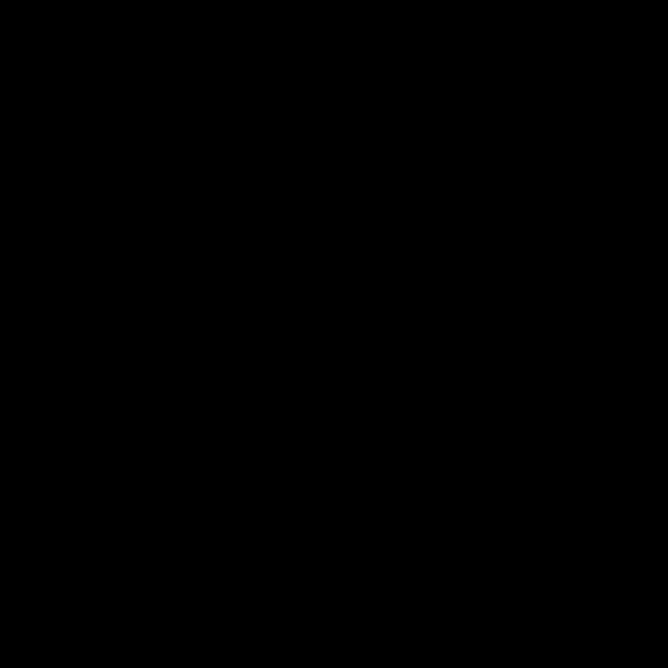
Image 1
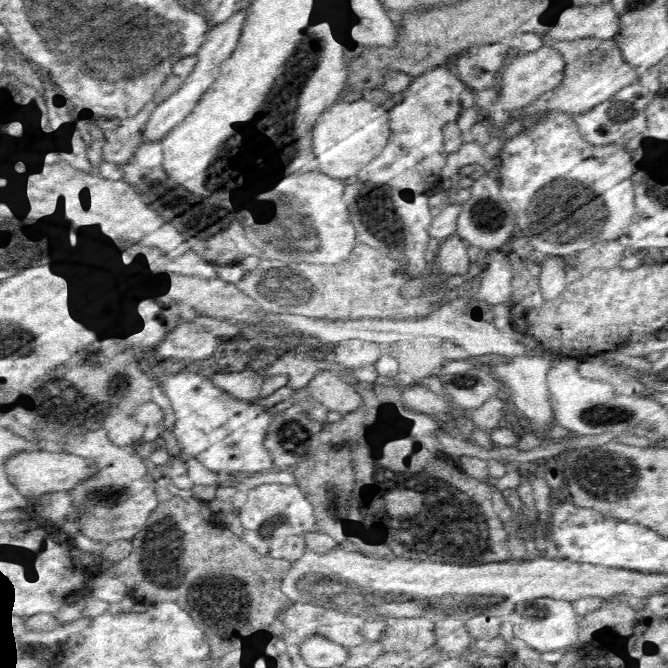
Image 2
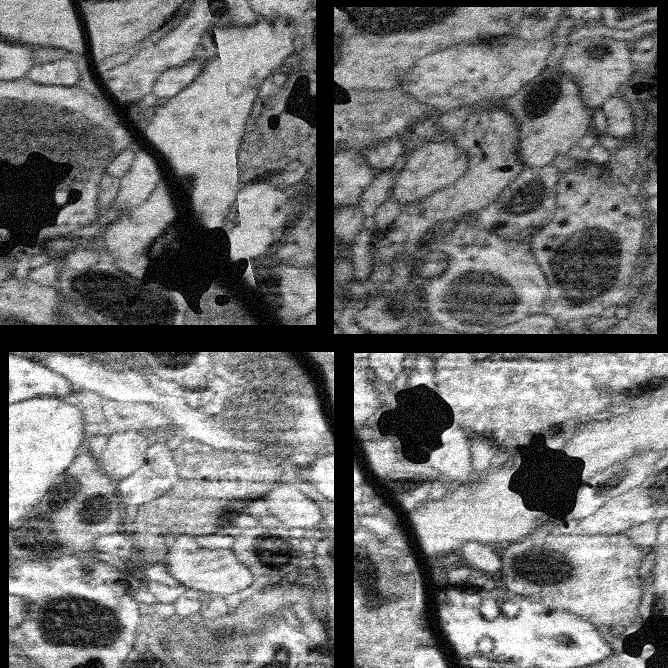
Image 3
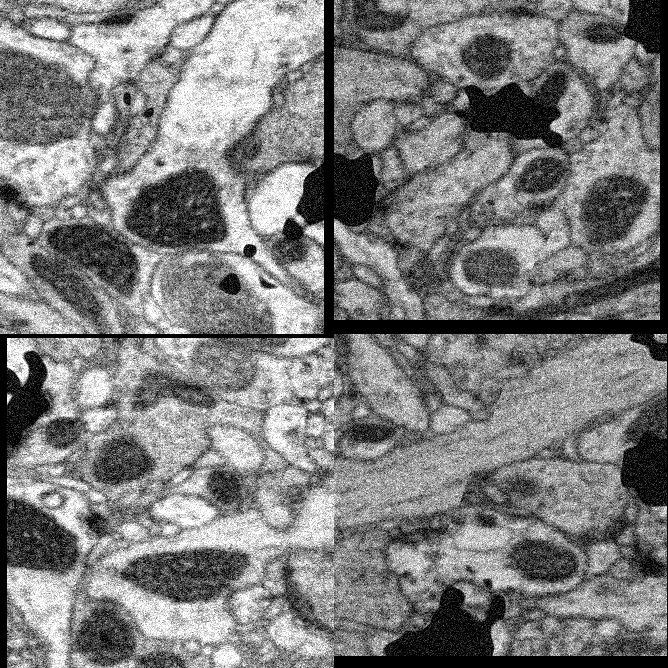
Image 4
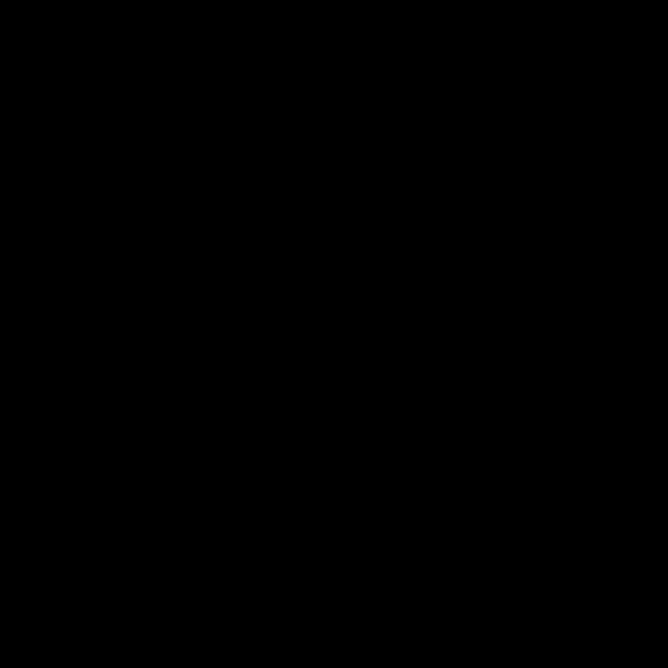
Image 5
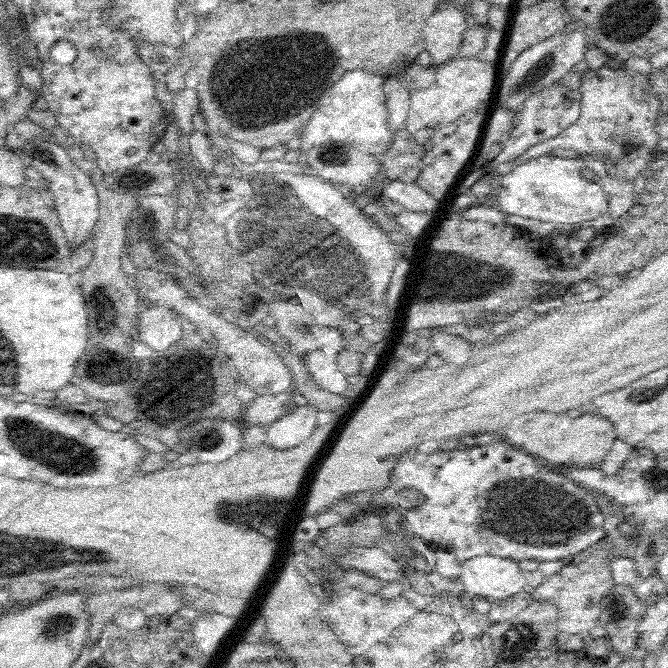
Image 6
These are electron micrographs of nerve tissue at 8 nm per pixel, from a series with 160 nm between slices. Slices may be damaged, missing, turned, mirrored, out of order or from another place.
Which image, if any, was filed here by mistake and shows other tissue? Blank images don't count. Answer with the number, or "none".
none

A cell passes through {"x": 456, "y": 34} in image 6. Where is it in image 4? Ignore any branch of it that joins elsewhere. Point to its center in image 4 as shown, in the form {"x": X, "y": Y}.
{"x": 374, "y": 128}

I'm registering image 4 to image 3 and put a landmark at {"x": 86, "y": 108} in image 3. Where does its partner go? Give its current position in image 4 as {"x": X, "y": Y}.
{"x": 82, "y": 64}

